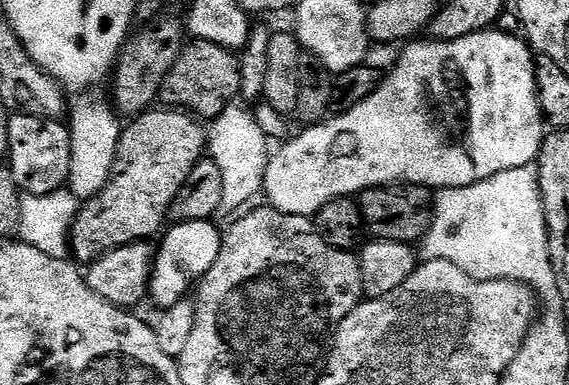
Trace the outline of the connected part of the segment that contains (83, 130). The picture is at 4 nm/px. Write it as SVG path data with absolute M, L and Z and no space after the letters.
M76 103L72 107L72 164L66 187L80 201L93 199L112 176L112 166L116 160L116 146L120 140L122 123L114 110L113 104L108 103Z

